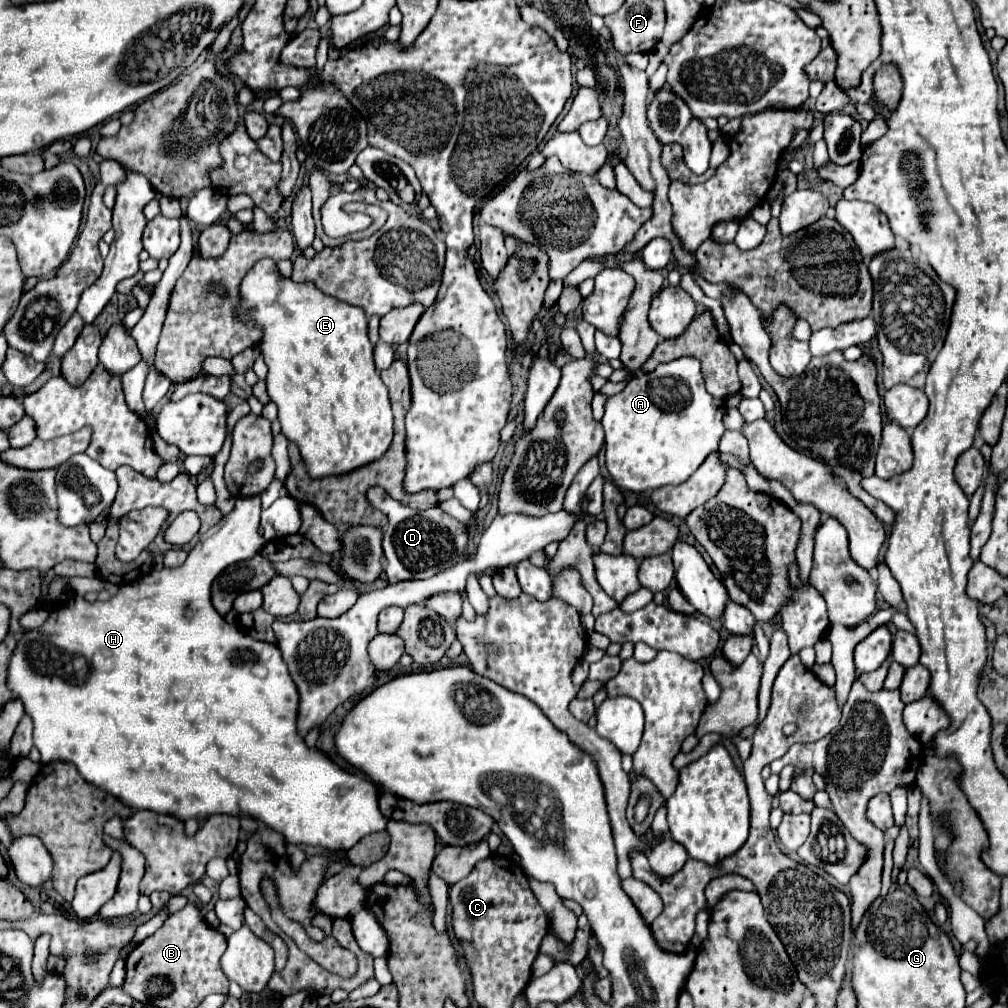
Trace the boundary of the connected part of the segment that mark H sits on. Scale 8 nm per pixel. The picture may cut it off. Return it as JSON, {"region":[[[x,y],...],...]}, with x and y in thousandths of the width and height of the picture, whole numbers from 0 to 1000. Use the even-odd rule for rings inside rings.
{"region":[[[245,493],[235,495],[233,505],[223,511],[211,525],[201,529],[195,537],[195,541],[189,545],[186,557],[178,563],[164,563],[160,566],[150,566],[148,570],[126,578],[118,582],[116,590],[112,590],[106,596],[84,596],[80,590],[72,590],[70,596],[61,598],[55,606],[49,608],[47,616],[39,624],[25,626],[21,636],[13,644],[13,652],[9,654],[7,664],[7,676],[9,686],[23,697],[25,707],[31,711],[35,725],[33,725],[33,737],[41,747],[41,757],[49,755],[68,755],[76,759],[76,765],[80,771],[98,783],[104,783],[106,787],[112,787],[112,791],[120,793],[124,799],[132,803],[148,803],[172,809],[176,813],[186,814],[188,811],[203,813],[211,807],[227,807],[227,809],[251,809],[253,813],[261,814],[265,820],[275,822],[283,828],[285,836],[305,836],[305,838],[316,838],[326,844],[336,842],[348,842],[356,832],[360,832],[366,826],[374,826],[382,822],[382,811],[376,805],[376,787],[374,781],[352,767],[340,765],[332,757],[328,757],[320,747],[314,743],[307,743],[301,737],[301,731],[295,731],[295,684],[291,680],[291,674],[287,672],[285,662],[281,660],[279,646],[267,638],[255,636],[241,626],[237,626],[235,620],[227,620],[209,600],[209,578],[211,574],[227,561],[235,557],[243,557],[255,549],[259,549],[263,535],[257,531],[257,509],[259,509],[259,495],[257,493]],[[257,658],[265,662],[265,672],[255,672],[249,668],[249,662]]]}

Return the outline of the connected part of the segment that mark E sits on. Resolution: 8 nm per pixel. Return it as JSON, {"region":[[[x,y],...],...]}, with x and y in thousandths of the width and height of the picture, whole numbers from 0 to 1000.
{"region":[[[259,257],[255,259],[247,271],[243,273],[241,281],[239,281],[239,293],[241,293],[241,305],[247,305],[249,311],[239,314],[243,322],[253,322],[253,324],[261,324],[261,336],[259,336],[259,348],[263,352],[263,360],[267,364],[265,370],[265,388],[269,398],[277,404],[277,420],[279,420],[279,428],[285,434],[287,439],[293,439],[297,445],[297,451],[303,459],[303,465],[307,469],[307,473],[311,475],[318,475],[318,473],[328,473],[328,471],[342,471],[348,469],[350,465],[356,465],[358,461],[370,459],[374,455],[378,455],[382,451],[382,447],[386,445],[388,438],[390,438],[390,410],[388,410],[388,398],[384,392],[384,384],[380,382],[376,368],[370,360],[370,342],[364,334],[364,314],[360,311],[360,307],[344,303],[332,295],[326,295],[322,291],[318,291],[313,283],[309,281],[291,281],[289,277],[277,277],[275,275],[275,263],[269,257]]]}

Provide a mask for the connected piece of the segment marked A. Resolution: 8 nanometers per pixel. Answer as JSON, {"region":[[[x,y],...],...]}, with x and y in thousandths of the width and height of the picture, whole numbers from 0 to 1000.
{"region":[[[674,354],[670,358],[654,362],[646,370],[632,370],[622,384],[604,394],[600,400],[600,412],[596,416],[600,428],[600,451],[602,451],[602,467],[608,479],[616,485],[636,489],[642,485],[652,485],[658,481],[676,481],[686,473],[691,461],[697,455],[711,447],[713,434],[719,424],[715,420],[719,410],[719,398],[701,390],[699,378],[693,366],[693,358],[688,354]]]}

